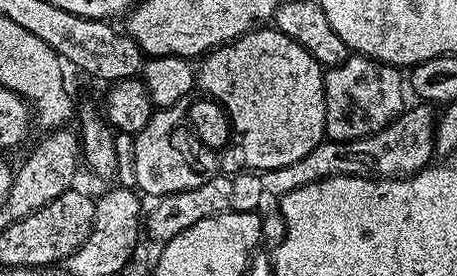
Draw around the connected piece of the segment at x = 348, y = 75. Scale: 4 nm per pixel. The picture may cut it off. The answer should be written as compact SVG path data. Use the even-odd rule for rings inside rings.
M354 53L348 54L340 67L326 68L323 76L326 138L332 142L361 139L374 135L393 122L405 107L405 79L399 75L402 74L398 67Z

